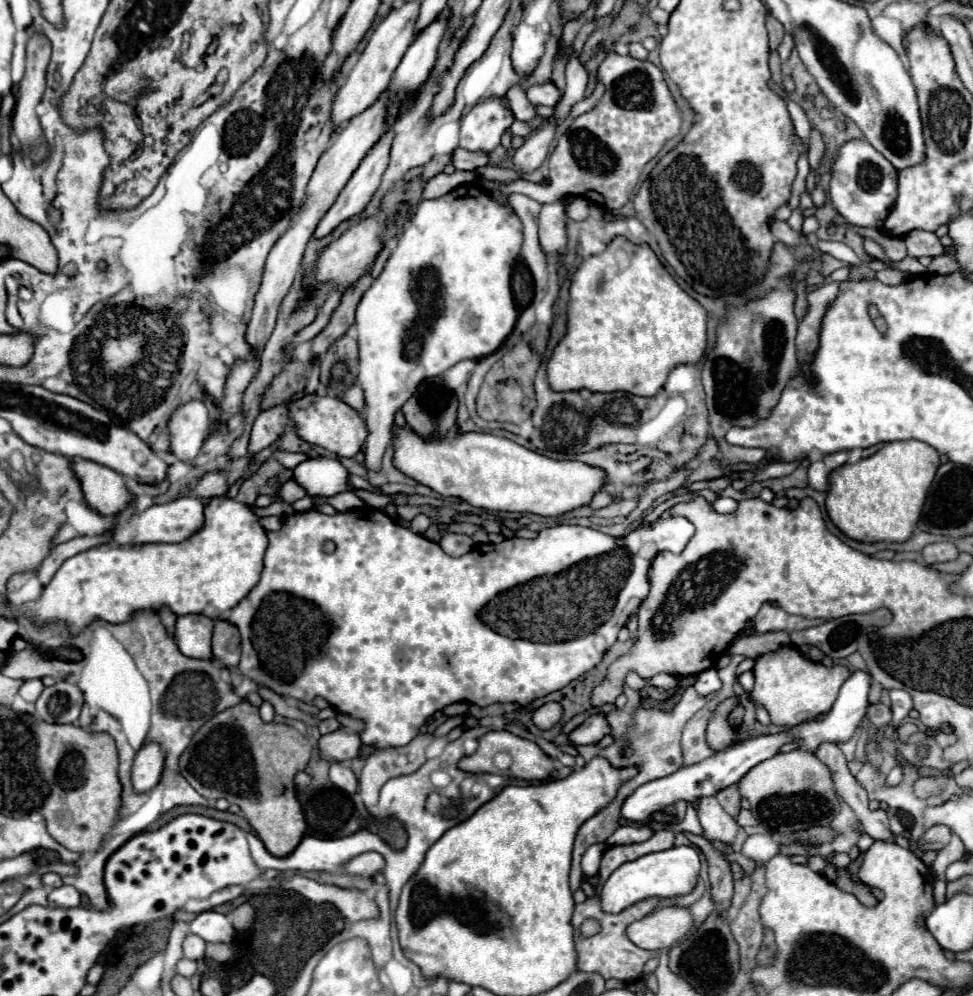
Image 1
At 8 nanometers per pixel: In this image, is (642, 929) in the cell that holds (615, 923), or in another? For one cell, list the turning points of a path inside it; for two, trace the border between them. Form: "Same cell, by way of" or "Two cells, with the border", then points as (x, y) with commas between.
Two cells, with the border (658, 953), (639, 948), (637, 944), (631, 942), (631, 939), (627, 936), (627, 928), (633, 922), (648, 916), (660, 906)

